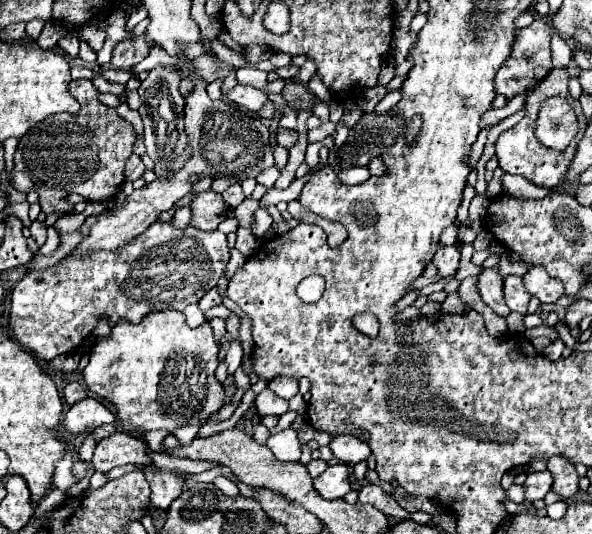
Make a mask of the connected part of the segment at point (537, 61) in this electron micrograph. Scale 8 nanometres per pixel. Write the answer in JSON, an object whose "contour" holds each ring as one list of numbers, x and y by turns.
{"contour":[[542,17,534,19,534,23,530,27,518,29,516,41,512,45,512,53,504,61,504,65,500,67,500,71,496,73,496,79,494,79,498,93,504,93,508,99,512,99,514,95,518,95,522,91,530,91,536,85,536,81,542,81,548,75,548,71,552,69,550,37,552,37,552,27]]}

